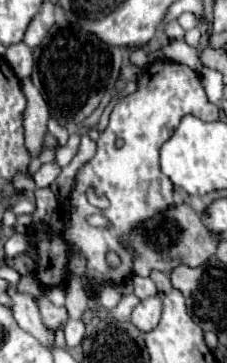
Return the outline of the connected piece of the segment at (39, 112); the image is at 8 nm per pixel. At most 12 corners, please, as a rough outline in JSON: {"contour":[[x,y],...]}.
{"contour":[[30,77],[21,79],[27,107],[25,143],[33,157],[41,153],[49,111]]}

